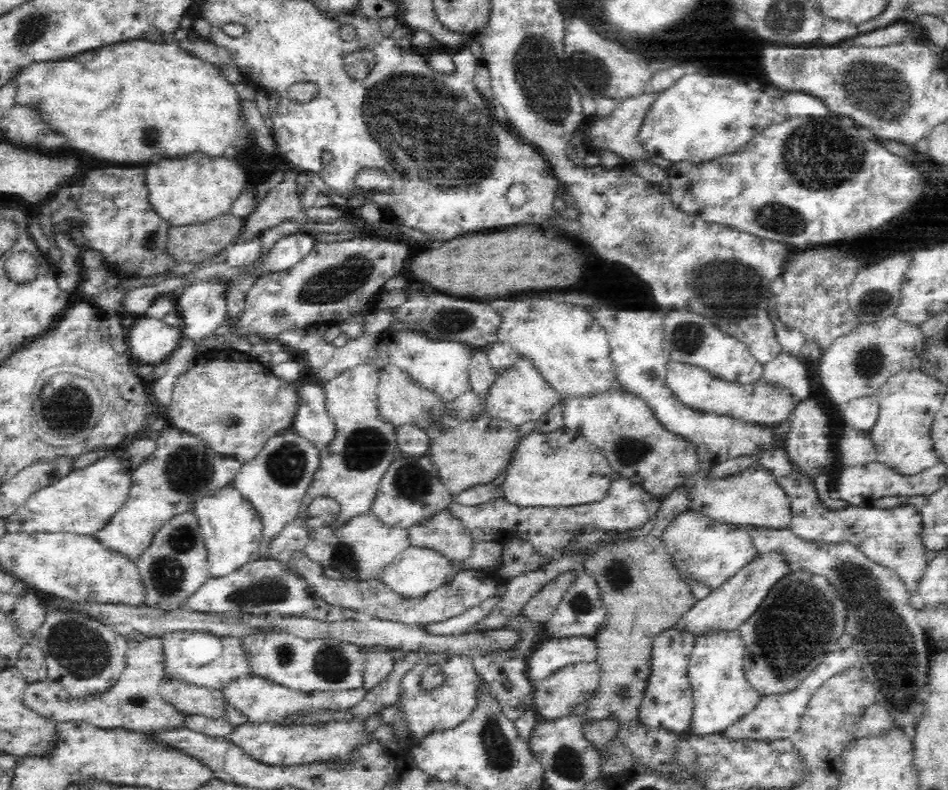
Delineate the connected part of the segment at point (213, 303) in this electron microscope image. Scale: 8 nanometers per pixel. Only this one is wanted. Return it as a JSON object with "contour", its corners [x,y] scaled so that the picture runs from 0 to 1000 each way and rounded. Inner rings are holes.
{"contour":[[[213,357],[213,359],[205,359],[194,366],[192,372],[185,380],[185,395],[190,399],[192,423],[195,423],[204,432],[220,430],[220,441],[224,442],[226,429],[222,430],[222,423],[233,410],[236,400],[238,400],[238,381],[235,365],[227,357]]]}

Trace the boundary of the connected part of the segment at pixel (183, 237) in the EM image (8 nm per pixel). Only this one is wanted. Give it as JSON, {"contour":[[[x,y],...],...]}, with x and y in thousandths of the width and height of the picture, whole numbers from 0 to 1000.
{"contour":[[[236,270],[218,278],[217,282],[180,287],[177,291],[177,315],[189,334],[213,333],[250,306],[256,296],[257,286],[258,273]]]}

